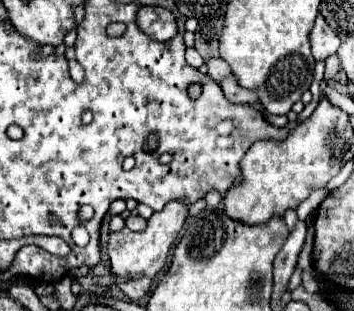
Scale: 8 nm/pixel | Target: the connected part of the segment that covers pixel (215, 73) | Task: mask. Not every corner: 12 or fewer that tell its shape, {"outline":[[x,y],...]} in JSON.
{"outline":[[209,59],[207,75],[219,83],[231,75],[223,59]]}

